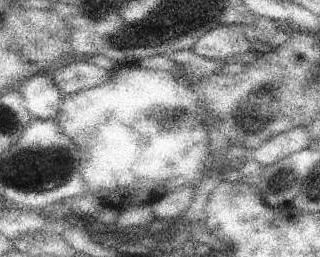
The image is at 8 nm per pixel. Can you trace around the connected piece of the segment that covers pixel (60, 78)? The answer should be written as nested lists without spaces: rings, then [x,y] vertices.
[[[79,58],[68,66],[56,70],[52,74],[52,80],[66,98],[68,95],[72,96],[104,84],[110,78],[110,73],[106,69],[99,68],[92,61]]]

